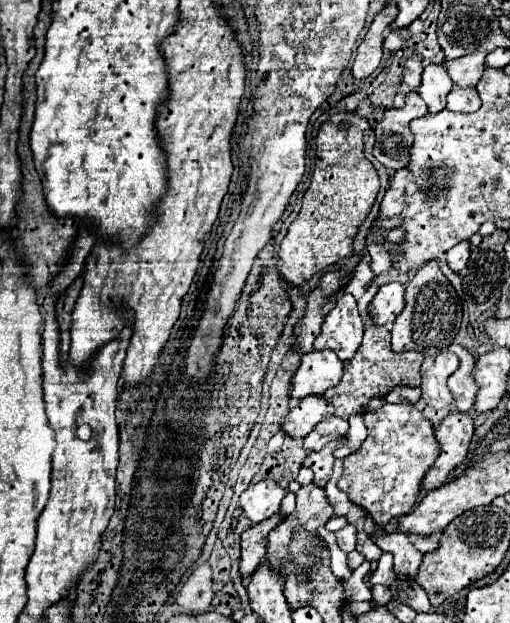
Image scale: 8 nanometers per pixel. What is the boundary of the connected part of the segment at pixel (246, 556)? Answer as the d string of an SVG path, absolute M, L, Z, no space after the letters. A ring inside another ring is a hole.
M280 513L272 515L270 519L250 527L242 533L242 557L240 557L240 573L242 577L252 575L256 567L264 561L266 547L268 547L268 533L282 521Z

